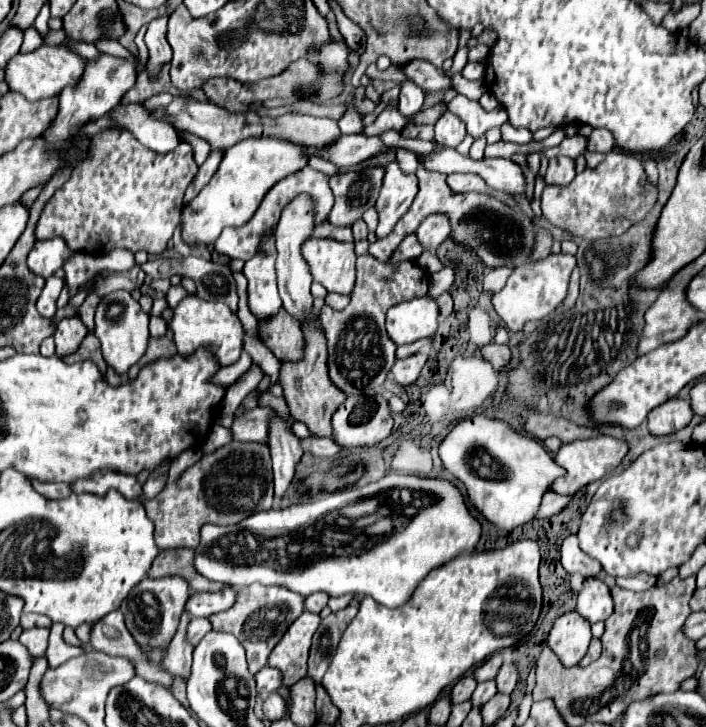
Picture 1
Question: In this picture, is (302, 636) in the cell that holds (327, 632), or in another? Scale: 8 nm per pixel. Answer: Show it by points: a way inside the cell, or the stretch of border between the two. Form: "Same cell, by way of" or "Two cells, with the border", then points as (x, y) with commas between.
Two cells, with the border (307, 677), (307, 662), (309, 659), (309, 652), (311, 649), (312, 639), (314, 633), (318, 630), (321, 619)

